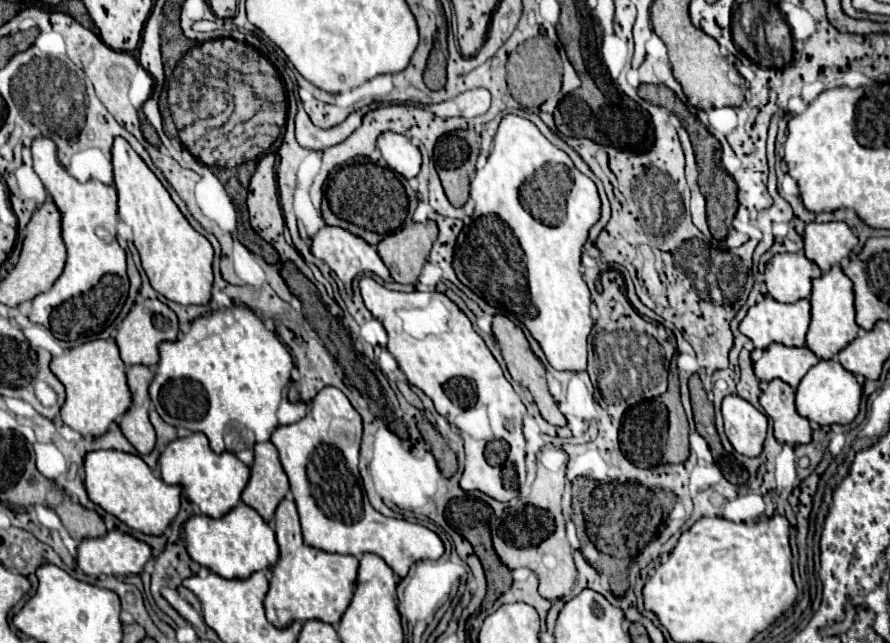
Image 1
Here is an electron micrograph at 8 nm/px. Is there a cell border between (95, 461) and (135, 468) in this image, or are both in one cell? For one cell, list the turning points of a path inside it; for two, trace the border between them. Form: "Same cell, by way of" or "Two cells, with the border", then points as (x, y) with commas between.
Same cell, by way of (115, 467)

